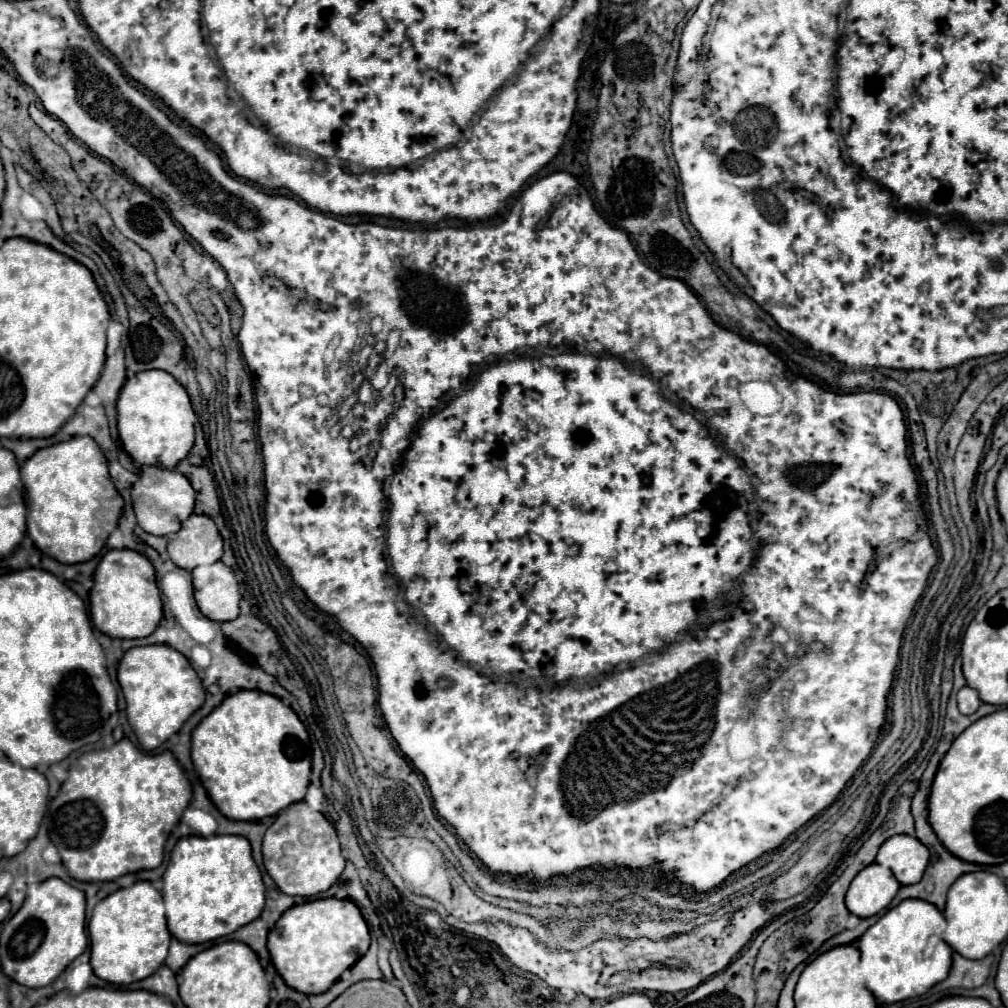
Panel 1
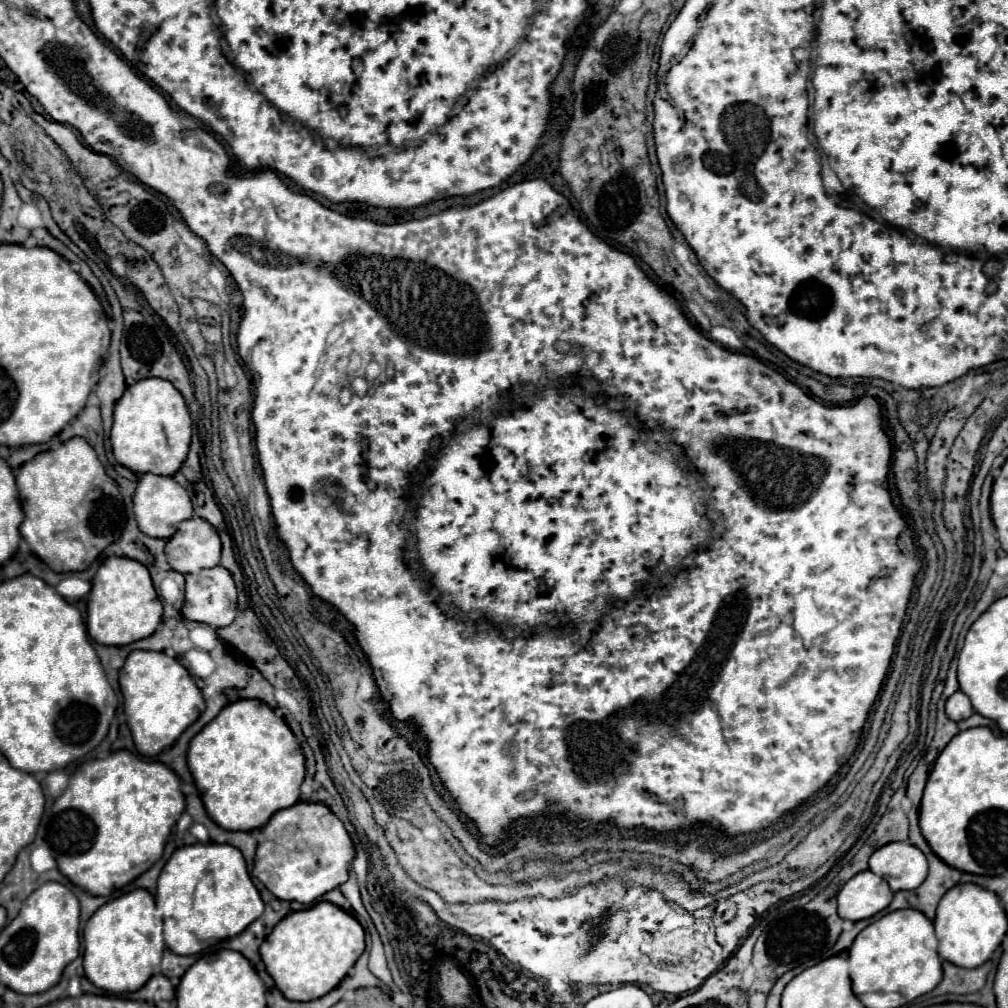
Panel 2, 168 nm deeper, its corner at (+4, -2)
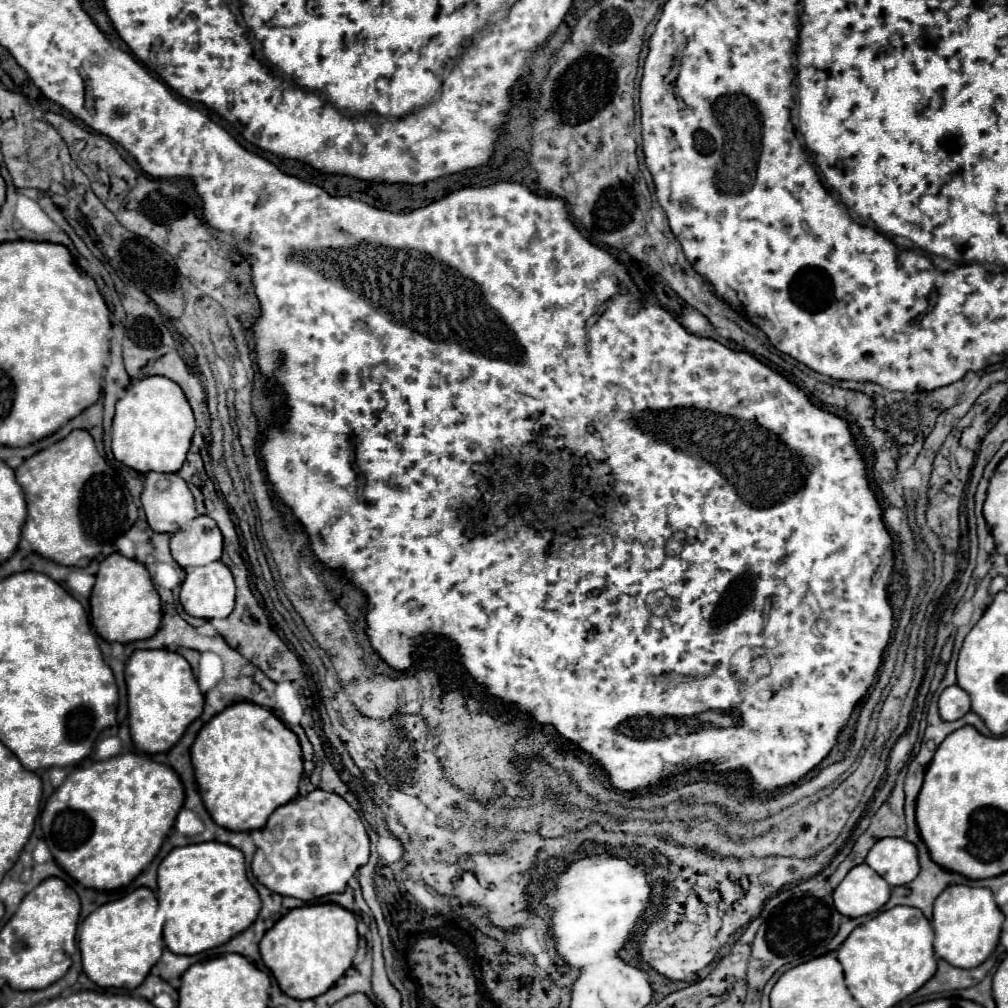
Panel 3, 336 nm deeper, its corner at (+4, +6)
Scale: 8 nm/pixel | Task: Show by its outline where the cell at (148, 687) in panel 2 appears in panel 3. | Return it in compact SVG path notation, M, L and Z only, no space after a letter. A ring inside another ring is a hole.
M145 649L135 651L125 667L129 693L129 731L139 753L167 753L185 729L203 713L205 697L193 677L191 665L175 651Z

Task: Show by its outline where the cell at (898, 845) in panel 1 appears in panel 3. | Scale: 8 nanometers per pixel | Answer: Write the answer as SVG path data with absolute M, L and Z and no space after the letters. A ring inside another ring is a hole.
M885 837L879 839L865 861L875 869L891 887L911 883L919 873L917 847L909 845L903 837Z

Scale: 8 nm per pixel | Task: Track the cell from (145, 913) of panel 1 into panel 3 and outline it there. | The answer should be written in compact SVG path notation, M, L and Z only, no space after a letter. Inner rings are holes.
M139 887L117 901L101 905L81 923L79 931L85 975L99 987L139 987L163 953L161 929L163 917L157 913L157 897L147 887Z

